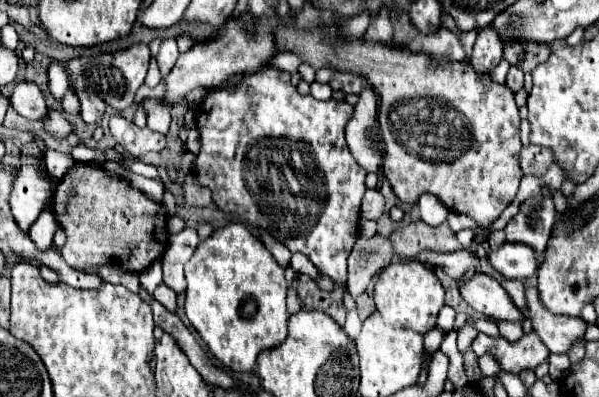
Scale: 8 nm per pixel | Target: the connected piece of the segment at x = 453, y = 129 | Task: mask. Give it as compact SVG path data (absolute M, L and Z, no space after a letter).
M277 29L279 49L301 55L301 59L315 67L333 65L341 71L361 73L379 93L379 137L383 141L383 173L389 179L395 195L405 203L415 203L423 191L433 193L441 203L457 213L475 219L481 227L489 227L517 195L523 171L519 165L521 153L521 117L515 103L515 93L505 85L497 85L489 75L477 75L469 63L449 63L433 67L423 53L409 53L397 49L397 45L361 43L361 41L337 41L325 43L317 31Z

